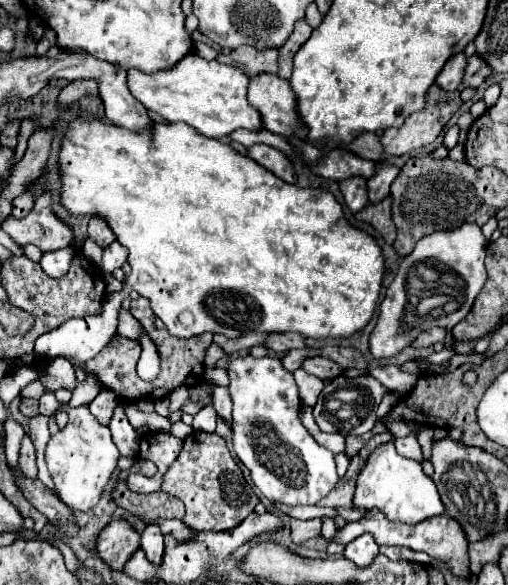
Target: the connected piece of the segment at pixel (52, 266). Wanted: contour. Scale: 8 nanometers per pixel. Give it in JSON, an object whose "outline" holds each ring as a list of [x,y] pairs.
{"outline":[[[72,247],[44,253],[40,265],[42,265],[42,269],[44,269],[46,275],[50,275],[50,277],[62,277],[64,273],[68,273],[68,267],[70,267],[70,261],[72,261],[74,253],[76,251]]]}

